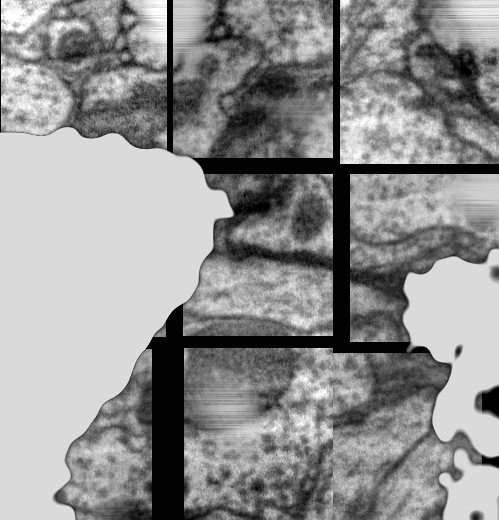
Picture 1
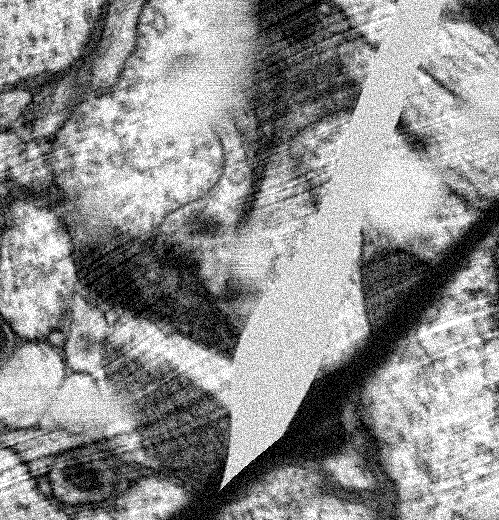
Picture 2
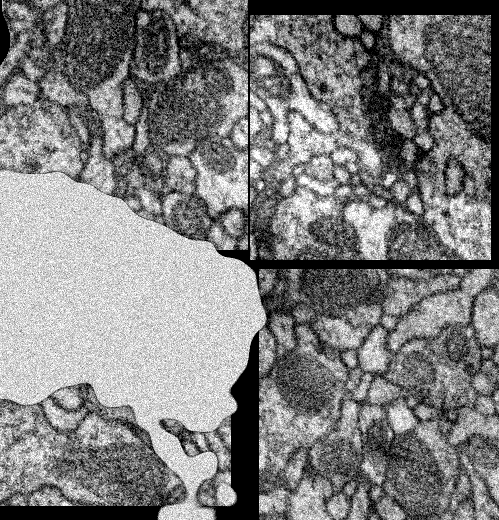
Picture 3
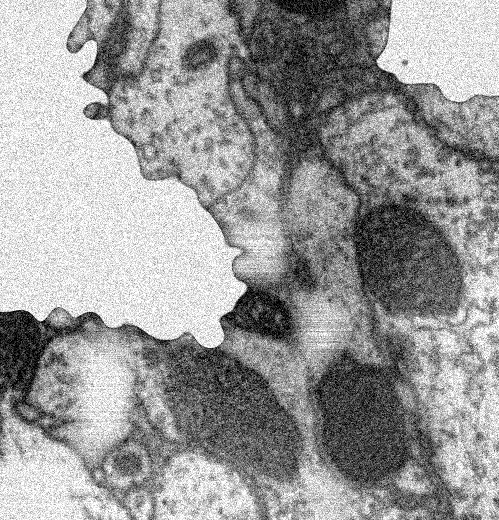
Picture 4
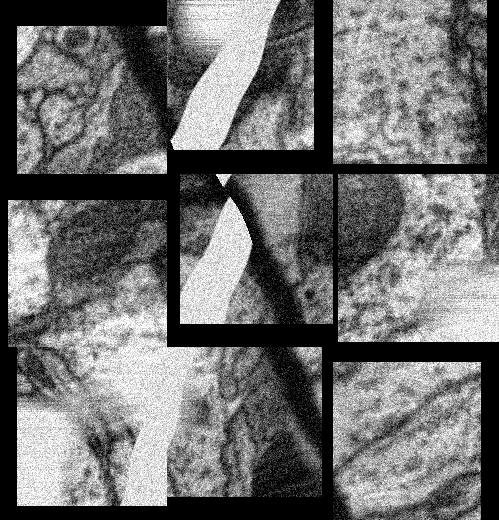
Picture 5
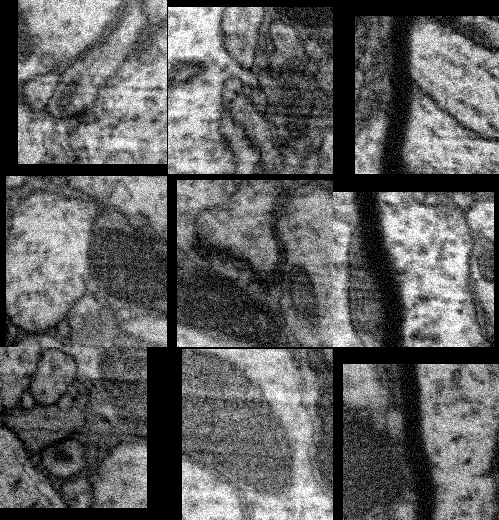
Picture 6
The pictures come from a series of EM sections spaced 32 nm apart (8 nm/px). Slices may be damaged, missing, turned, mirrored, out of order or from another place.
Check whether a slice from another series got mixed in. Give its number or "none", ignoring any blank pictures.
3

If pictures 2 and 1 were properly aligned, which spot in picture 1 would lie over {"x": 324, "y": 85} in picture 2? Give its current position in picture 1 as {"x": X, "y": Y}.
{"x": 402, "y": 367}

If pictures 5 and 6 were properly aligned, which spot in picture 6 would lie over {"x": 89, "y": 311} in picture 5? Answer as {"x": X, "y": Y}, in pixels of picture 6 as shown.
{"x": 122, "y": 201}

